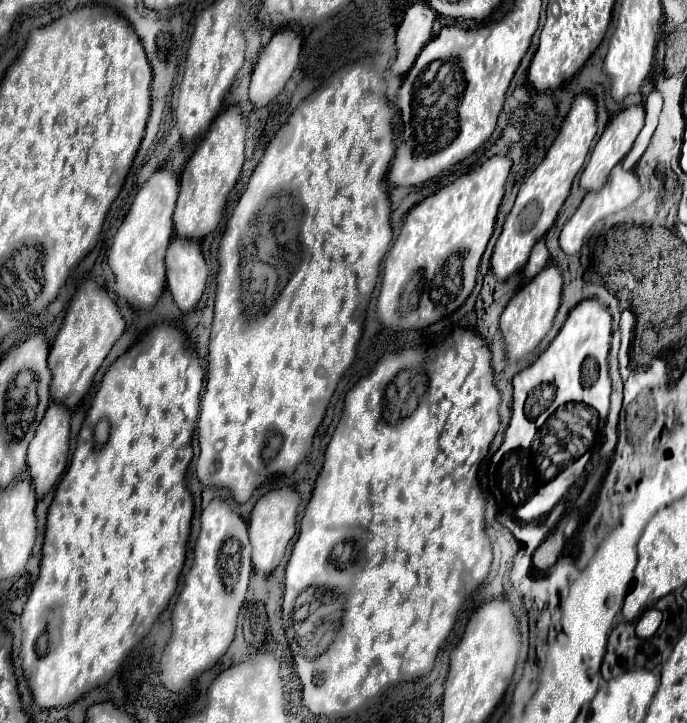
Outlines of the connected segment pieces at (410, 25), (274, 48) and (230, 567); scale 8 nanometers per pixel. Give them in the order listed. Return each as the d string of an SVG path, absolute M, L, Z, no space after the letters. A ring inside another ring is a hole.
M421 1L413 3L407 9L405 19L395 33L397 57L393 59L393 65L391 65L391 73L395 77L403 77L407 69L411 69L415 57L419 55L419 49L423 49L423 45L431 39L433 19L435 19L435 13Z
M285 27L273 35L251 75L249 101L253 107L267 107L285 89L285 83L299 63L299 53L301 35L295 29Z
M213 499L201 513L201 533L195 543L193 567L185 575L185 585L175 603L171 615L173 633L159 663L159 677L167 691L181 691L225 655L235 639L237 617L245 601L251 571L247 523L229 509L227 501Z

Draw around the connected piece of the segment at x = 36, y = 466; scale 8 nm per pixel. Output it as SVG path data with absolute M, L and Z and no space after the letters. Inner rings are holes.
M51 403L43 421L39 423L39 429L35 431L35 437L29 445L29 453L27 453L27 465L29 465L29 473L31 473L31 481L35 487L37 497L47 495L53 485L59 481L61 473L67 467L67 457L69 457L69 419L71 419L71 411L59 403Z

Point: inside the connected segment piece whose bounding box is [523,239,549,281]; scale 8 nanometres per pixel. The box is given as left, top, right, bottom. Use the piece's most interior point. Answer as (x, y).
(539, 256)

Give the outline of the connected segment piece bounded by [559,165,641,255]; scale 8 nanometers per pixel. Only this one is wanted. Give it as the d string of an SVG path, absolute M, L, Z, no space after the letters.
M621 165L613 167L607 185L605 185L601 191L587 193L585 199L581 201L581 205L577 207L575 215L565 223L565 227L563 227L563 231L561 231L561 237L559 237L561 249L563 249L567 255L577 255L577 253L581 251L581 245L583 245L585 235L589 233L589 229L591 229L597 221L601 221L601 219L605 219L605 217L609 217L609 215L613 215L613 213L629 207L639 195L641 195L641 185L639 185L639 179L637 179L635 171L625 171Z

